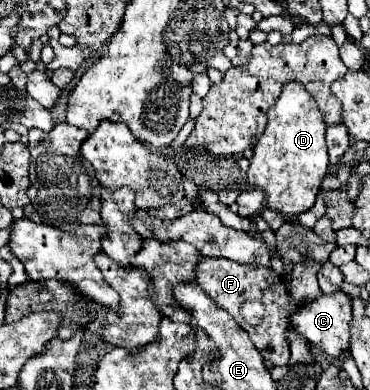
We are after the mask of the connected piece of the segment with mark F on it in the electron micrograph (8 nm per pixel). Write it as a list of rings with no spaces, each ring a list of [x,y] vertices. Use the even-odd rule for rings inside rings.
[[[203,256],[203,260],[197,264],[197,284],[223,310],[227,310],[245,332],[249,332],[249,336],[253,338],[257,350],[267,360],[267,364],[287,366],[287,362],[289,362],[289,344],[285,340],[285,332],[289,328],[289,308],[293,308],[293,306],[291,306],[291,300],[289,300],[287,286],[285,286],[283,278],[279,278],[271,268],[247,266],[247,264],[239,264],[239,262],[225,260],[225,258],[207,258],[207,256]],[[251,298],[259,298],[265,304],[265,318],[261,320],[259,326],[249,326],[241,320],[241,312],[239,312],[241,304],[251,300]]]

